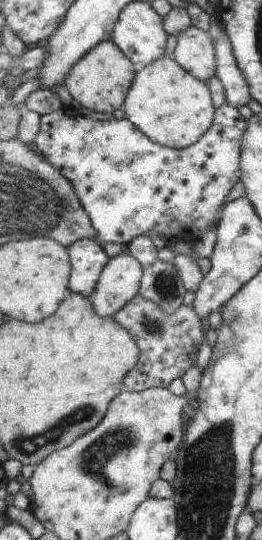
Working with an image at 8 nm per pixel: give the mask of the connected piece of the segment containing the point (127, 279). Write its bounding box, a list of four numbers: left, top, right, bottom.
[90,250,144,318]

